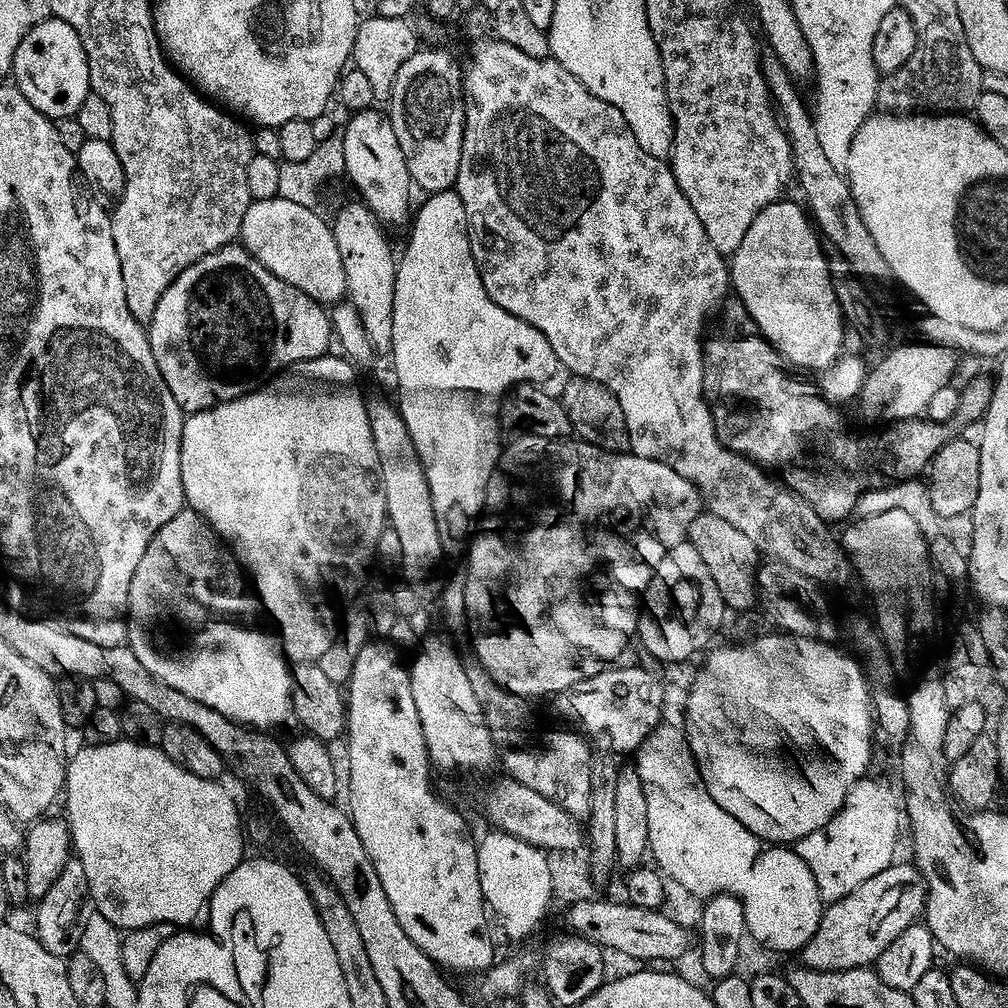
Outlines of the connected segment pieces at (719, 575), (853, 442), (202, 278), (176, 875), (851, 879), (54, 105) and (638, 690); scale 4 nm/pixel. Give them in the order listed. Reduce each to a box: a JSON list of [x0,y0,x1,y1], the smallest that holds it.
[[686,510,758,614],[703,298,993,522],[146,242,334,414],[62,738,246,930],[794,778,902,900],[11,18,90,121],[554,666,666,754]]

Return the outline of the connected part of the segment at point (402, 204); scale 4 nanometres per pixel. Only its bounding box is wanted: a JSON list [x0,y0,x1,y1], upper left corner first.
[342,110,413,225]

